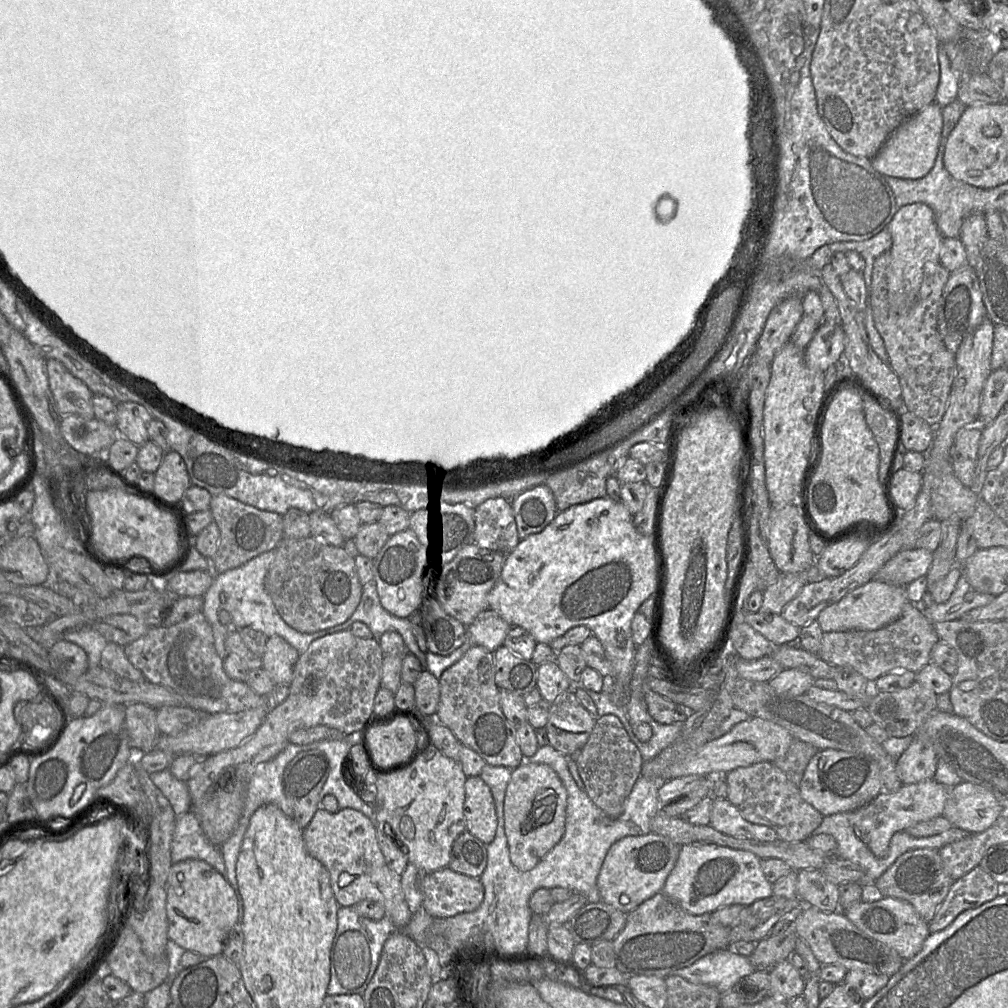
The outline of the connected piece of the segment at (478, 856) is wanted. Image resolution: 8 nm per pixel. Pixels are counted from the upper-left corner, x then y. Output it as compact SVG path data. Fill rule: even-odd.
M466 830L453 843L449 868L479 879L486 868L487 858L487 845Z

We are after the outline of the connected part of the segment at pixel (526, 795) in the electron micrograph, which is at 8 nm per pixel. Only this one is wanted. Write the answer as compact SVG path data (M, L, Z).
M525 760L512 769L504 798L504 822L510 860L519 872L533 869L562 839L565 832L567 796L557 773L546 764Z

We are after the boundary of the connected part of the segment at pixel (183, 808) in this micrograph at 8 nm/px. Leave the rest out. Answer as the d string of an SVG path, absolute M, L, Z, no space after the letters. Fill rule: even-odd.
M169 769L149 774L153 784L170 802L177 816L192 809L192 801L185 781L177 779Z

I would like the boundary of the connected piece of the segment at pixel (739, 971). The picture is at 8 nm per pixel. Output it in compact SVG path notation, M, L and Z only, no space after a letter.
M721 949L703 956L692 965L676 970L672 975L677 975L694 984L704 984L715 987L721 995L733 990L734 986L744 977L757 971L748 957Z

